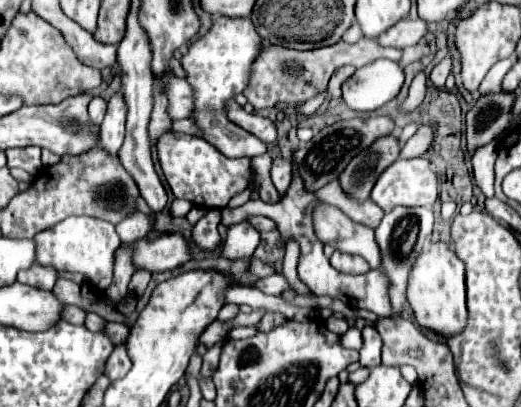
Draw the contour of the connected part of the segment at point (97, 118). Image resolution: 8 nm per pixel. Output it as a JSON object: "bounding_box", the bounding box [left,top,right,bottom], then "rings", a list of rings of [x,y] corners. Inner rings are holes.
{"bounding_box":[89,96,107,128],"rings":[[[95,96],[89,104],[89,120],[93,122],[95,128],[101,126],[101,120],[105,116],[105,110],[107,110],[107,102],[101,98],[101,96]]]}

